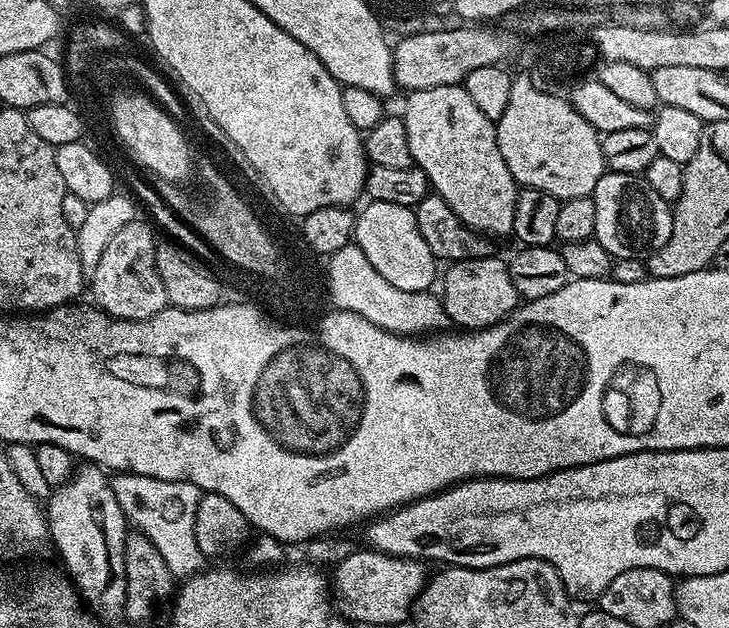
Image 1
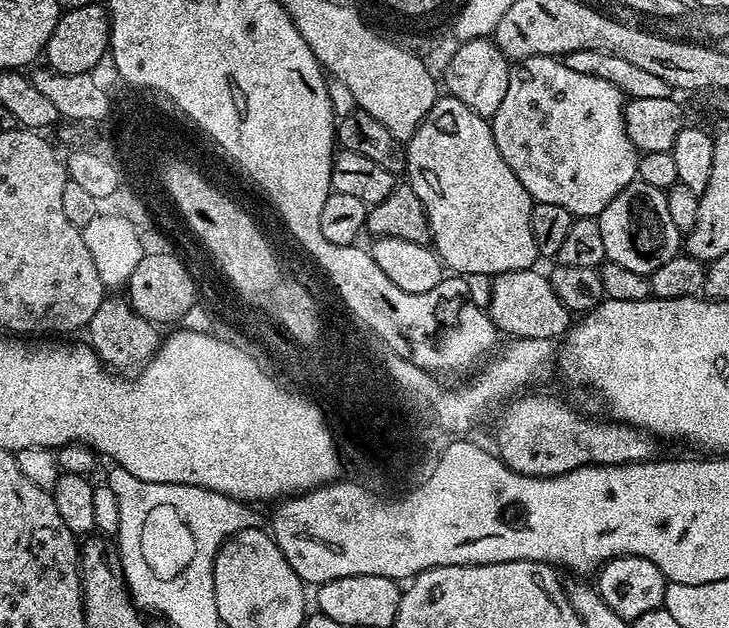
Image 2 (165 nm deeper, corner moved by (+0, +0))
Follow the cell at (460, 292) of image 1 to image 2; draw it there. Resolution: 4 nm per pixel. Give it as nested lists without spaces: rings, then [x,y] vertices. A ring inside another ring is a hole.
[[[534,268],[508,271],[493,277],[490,304],[487,304],[486,310],[497,331],[503,335],[556,340],[571,328],[572,314],[554,292],[547,275],[536,271]]]

